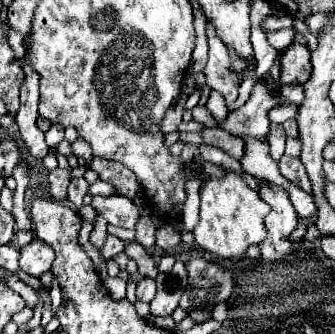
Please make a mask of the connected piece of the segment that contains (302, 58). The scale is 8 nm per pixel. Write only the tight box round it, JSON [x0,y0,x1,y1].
[280,42,312,84]

